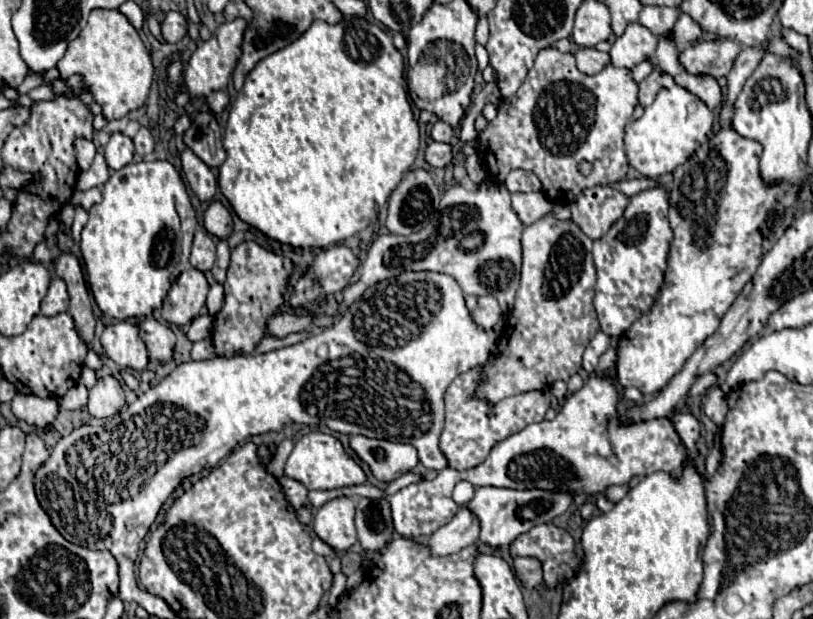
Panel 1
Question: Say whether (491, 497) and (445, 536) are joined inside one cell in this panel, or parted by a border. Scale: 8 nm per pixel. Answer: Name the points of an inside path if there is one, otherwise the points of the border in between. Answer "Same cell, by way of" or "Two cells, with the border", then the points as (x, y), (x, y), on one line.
Two cells, with the border (466, 507), (469, 510), (471, 510), (472, 515), (476, 517), (478, 521), (480, 521), (480, 536), (478, 541), (479, 545)

